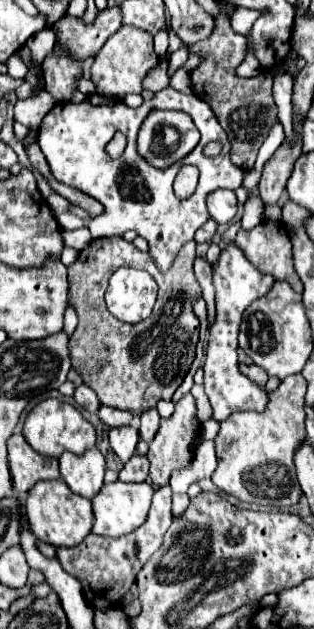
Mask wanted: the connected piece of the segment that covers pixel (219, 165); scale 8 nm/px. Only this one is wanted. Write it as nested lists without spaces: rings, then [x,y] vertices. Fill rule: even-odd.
[[[164,88],[156,92],[154,100],[144,102],[140,108],[130,108],[122,100],[108,100],[100,94],[92,94],[80,104],[74,102],[56,102],[56,106],[44,116],[42,126],[38,130],[38,144],[42,154],[48,160],[52,176],[72,188],[86,192],[88,196],[96,198],[104,206],[104,214],[88,222],[88,228],[94,238],[110,238],[122,236],[126,230],[138,232],[142,238],[150,242],[150,254],[156,258],[156,266],[166,272],[178,254],[180,246],[194,238],[194,232],[210,218],[206,210],[206,196],[216,188],[230,188],[236,190],[242,186],[242,170],[230,162],[230,142],[226,132],[218,124],[212,108],[200,100],[198,96],[186,96],[172,88]],[[152,108],[164,110],[182,110],[192,116],[196,128],[200,130],[202,138],[200,144],[182,160],[166,170],[156,170],[146,164],[136,152],[136,134]],[[122,132],[128,138],[126,150],[118,160],[112,160],[106,154],[106,144],[110,138]],[[210,140],[218,140],[222,144],[222,152],[218,156],[206,156],[204,146]],[[182,164],[196,166],[200,170],[200,180],[196,192],[180,200],[172,192],[172,182]]]

